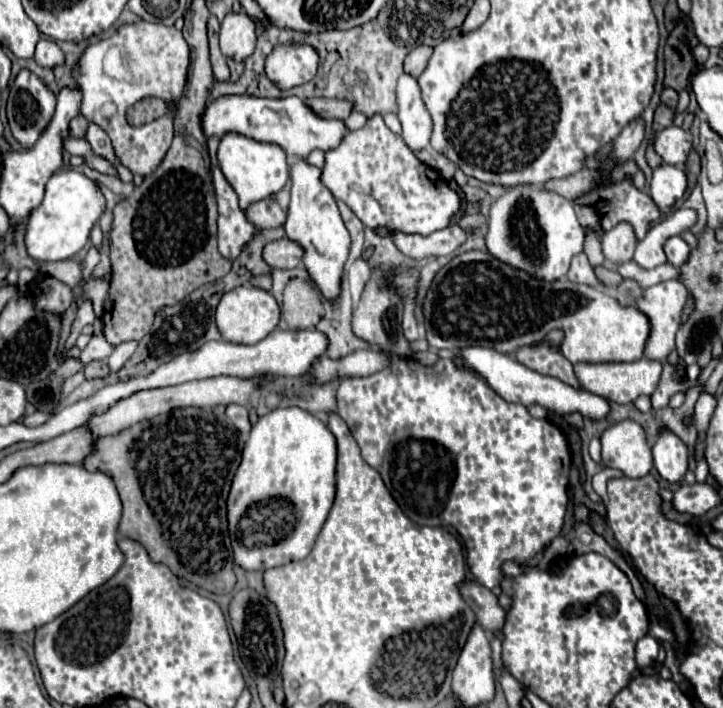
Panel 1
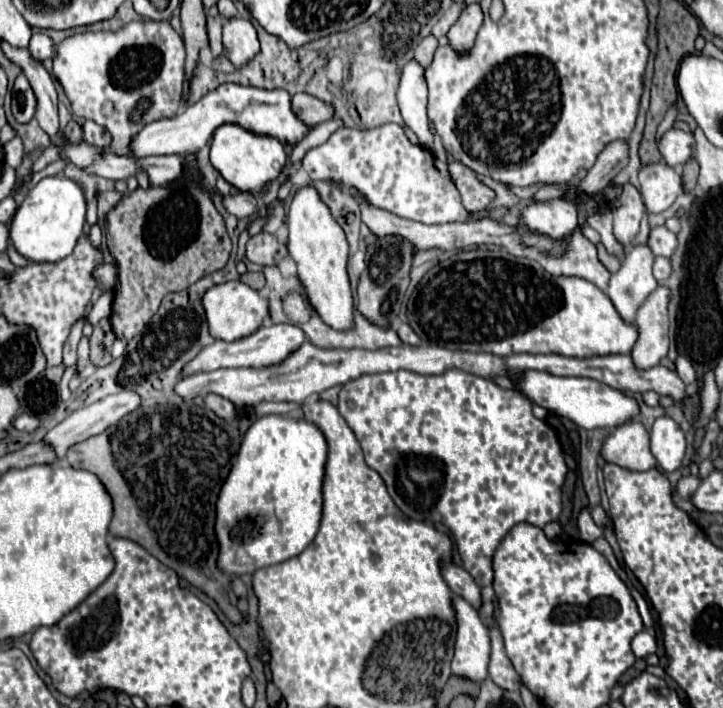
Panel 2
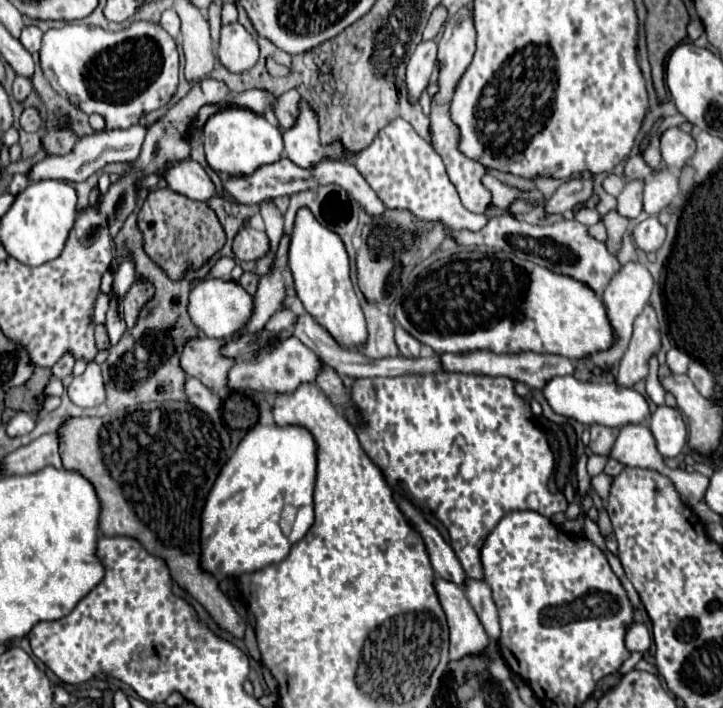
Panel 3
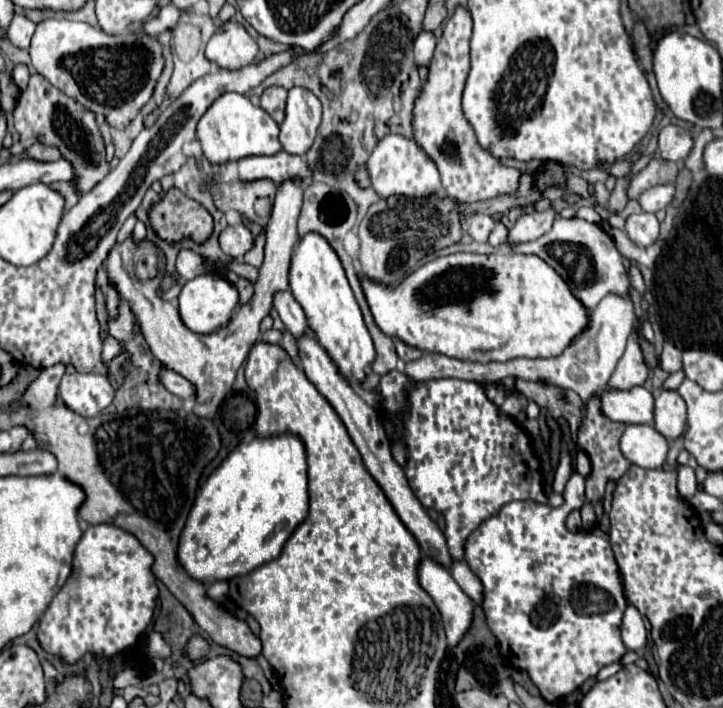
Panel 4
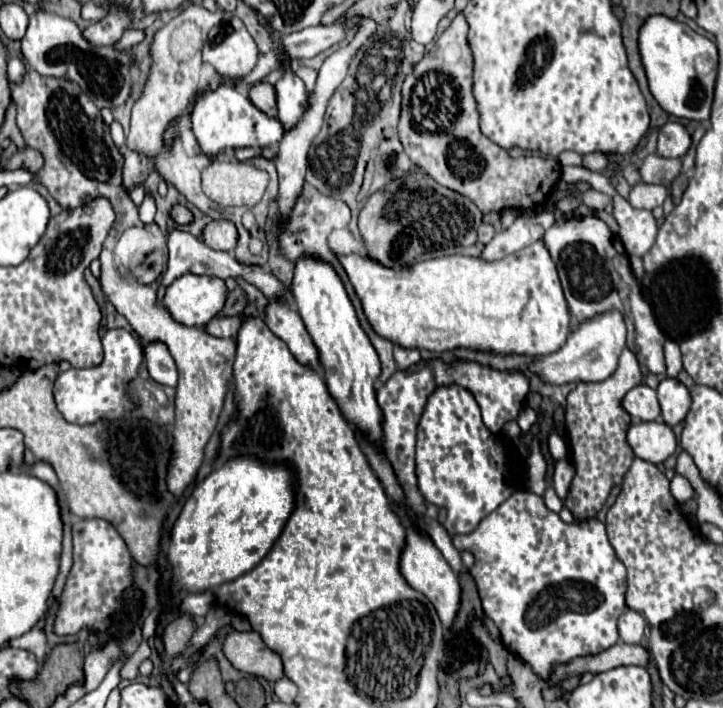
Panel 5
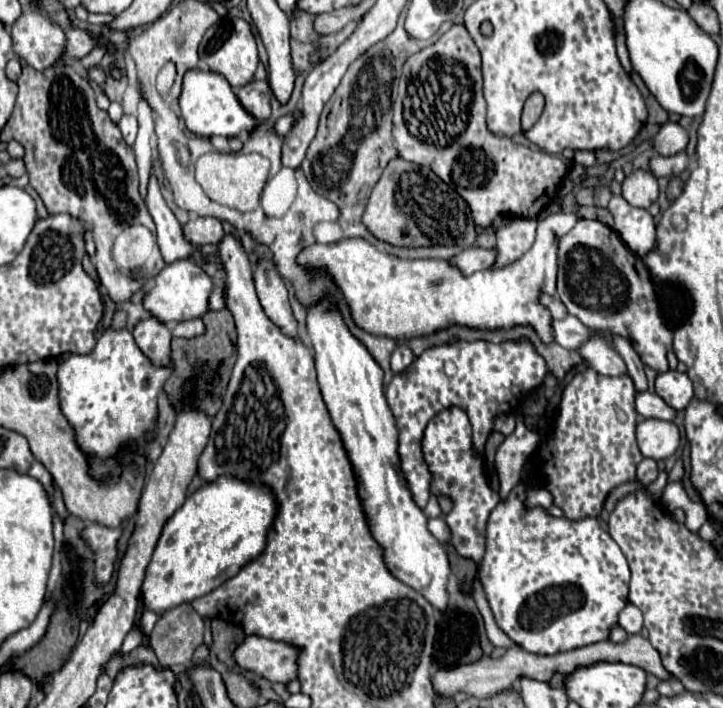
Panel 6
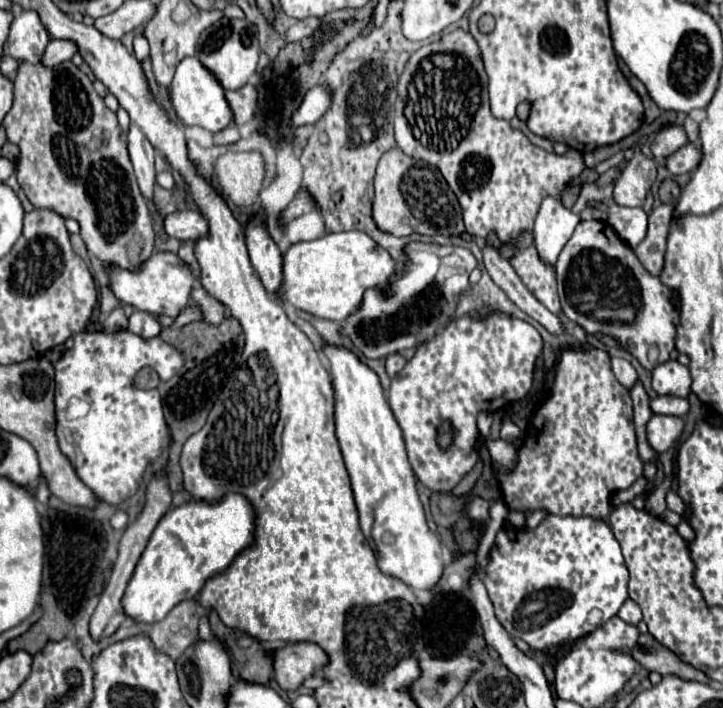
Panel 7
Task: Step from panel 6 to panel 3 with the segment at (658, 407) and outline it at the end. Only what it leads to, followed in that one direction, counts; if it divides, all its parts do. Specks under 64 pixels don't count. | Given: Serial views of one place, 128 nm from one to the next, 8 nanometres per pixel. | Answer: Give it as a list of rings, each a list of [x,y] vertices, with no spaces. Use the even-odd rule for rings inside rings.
[[[558,376],[544,386],[544,396],[556,414],[574,418],[586,426],[602,424],[602,426],[622,428],[626,424],[640,424],[650,416],[646,398],[632,388],[618,386],[614,380],[578,382],[574,376]]]

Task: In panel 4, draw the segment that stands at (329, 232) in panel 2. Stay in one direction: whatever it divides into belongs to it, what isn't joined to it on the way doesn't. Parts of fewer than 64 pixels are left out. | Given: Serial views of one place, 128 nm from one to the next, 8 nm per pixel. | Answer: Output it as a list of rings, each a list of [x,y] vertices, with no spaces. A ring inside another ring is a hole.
[[[306,234],[292,258],[290,266],[290,290],[294,300],[304,308],[308,316],[308,326],[312,328],[316,340],[324,346],[324,350],[334,360],[338,372],[350,384],[362,384],[366,378],[366,366],[376,358],[370,332],[362,320],[362,312],[352,294],[352,288],[346,280],[344,268],[332,250],[332,246],[320,234]]]

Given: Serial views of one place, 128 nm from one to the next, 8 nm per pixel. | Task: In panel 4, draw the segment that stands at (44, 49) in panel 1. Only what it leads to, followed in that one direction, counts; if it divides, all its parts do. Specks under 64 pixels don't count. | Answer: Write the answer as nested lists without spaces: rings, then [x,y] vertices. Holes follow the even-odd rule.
[[[16,12],[12,18],[12,24],[6,28],[6,36],[14,46],[28,48],[32,34],[34,34],[34,28],[36,28],[36,24],[32,20],[28,20],[22,12]]]

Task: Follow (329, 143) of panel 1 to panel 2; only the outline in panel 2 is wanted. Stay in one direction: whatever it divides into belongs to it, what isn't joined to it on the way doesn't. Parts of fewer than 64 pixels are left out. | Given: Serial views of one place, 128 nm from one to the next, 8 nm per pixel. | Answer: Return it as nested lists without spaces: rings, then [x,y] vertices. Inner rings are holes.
[[[222,84],[220,88],[202,96],[196,104],[176,112],[176,116],[146,124],[132,138],[130,152],[138,158],[152,156],[152,154],[198,152],[202,146],[206,146],[210,142],[210,138],[218,126],[230,124],[230,122],[236,122],[254,134],[274,136],[274,138],[278,138],[282,142],[290,142],[290,144],[300,142],[308,134],[308,126],[304,122],[300,122],[296,118],[296,114],[292,112],[290,94],[286,90],[262,90],[262,88],[240,86],[240,84]]]

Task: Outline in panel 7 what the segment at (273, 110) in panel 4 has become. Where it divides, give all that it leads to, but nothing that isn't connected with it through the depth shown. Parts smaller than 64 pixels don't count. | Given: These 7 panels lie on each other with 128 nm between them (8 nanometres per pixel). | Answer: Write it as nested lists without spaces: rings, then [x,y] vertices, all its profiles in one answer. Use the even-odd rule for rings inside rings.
[[[246,84],[240,90],[226,92],[226,100],[232,108],[234,124],[250,122],[256,116],[256,86]]]

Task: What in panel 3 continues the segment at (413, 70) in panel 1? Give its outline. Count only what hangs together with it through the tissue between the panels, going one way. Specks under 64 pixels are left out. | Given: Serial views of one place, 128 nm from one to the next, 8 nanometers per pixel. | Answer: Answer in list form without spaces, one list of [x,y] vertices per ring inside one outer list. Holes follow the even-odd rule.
[[[442,4],[432,10],[432,16],[430,16],[430,20],[426,24],[426,30],[424,30],[424,40],[434,40],[436,38],[436,34],[442,28],[442,24],[446,22],[446,16],[448,14],[446,14],[446,8]]]

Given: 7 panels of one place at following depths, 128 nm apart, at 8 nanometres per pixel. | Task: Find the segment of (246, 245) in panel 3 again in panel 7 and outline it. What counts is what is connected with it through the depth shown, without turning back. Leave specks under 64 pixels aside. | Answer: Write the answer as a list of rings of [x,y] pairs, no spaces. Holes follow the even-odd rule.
[[[176,210],[162,218],[162,226],[168,236],[178,240],[198,240],[208,232],[206,220],[196,210]]]

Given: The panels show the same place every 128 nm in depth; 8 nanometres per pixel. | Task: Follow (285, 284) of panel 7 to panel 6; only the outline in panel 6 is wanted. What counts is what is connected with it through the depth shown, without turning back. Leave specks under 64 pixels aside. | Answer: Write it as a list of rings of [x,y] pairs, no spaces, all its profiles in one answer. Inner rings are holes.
[[[572,212],[548,214],[538,220],[538,236],[534,246],[512,266],[494,268],[474,272],[472,276],[464,278],[452,264],[446,260],[404,260],[386,252],[380,252],[374,244],[364,238],[342,238],[334,244],[312,244],[300,252],[296,262],[302,268],[310,270],[326,270],[332,282],[340,288],[354,324],[370,334],[382,334],[394,340],[404,340],[412,336],[426,336],[448,324],[464,324],[470,328],[508,328],[508,326],[524,326],[532,324],[538,336],[548,344],[552,340],[552,316],[540,304],[538,294],[544,290],[548,294],[556,292],[556,254],[560,236],[570,232],[576,224],[578,216]]]

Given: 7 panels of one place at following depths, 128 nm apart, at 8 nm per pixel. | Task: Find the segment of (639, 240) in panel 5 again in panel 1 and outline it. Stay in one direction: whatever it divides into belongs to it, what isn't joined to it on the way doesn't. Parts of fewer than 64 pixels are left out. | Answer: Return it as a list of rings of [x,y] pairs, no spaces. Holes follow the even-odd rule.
[[[672,236],[664,242],[664,254],[666,254],[670,264],[680,268],[686,262],[688,254],[690,254],[690,246],[680,236]]]

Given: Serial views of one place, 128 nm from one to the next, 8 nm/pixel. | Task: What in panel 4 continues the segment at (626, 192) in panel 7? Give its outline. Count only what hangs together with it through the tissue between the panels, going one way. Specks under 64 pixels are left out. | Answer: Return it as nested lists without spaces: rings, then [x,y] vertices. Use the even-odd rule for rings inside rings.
[[[672,184],[652,186],[638,198],[638,204],[642,206],[644,212],[658,212],[658,210],[666,208],[672,202],[672,198],[674,198],[674,186]]]

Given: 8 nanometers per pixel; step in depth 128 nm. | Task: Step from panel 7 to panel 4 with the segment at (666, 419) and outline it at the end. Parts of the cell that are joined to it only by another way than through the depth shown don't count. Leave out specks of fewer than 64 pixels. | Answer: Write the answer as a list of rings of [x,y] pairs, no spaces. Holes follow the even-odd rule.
[[[630,424],[620,440],[622,454],[642,468],[662,468],[668,448],[668,440],[652,424]]]

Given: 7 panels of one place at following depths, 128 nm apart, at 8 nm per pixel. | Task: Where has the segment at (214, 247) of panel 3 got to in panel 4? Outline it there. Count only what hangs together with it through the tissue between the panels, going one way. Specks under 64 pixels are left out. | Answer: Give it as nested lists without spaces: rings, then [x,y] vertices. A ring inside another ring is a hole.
[[[168,190],[150,212],[150,224],[160,238],[174,242],[190,236],[204,242],[212,234],[212,216],[180,190]]]

